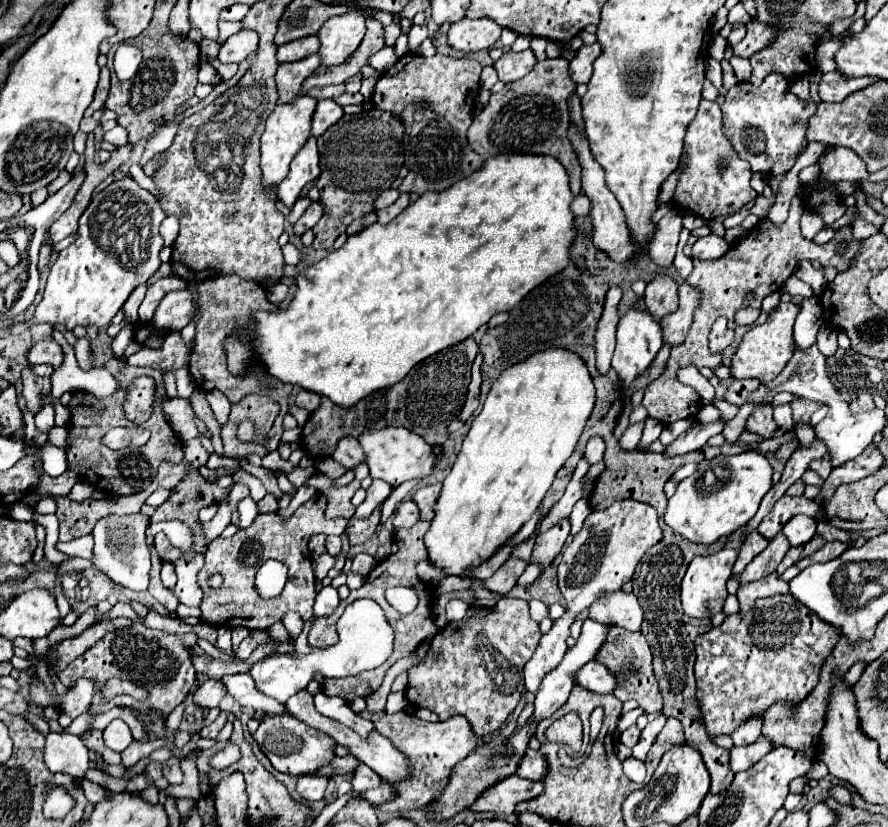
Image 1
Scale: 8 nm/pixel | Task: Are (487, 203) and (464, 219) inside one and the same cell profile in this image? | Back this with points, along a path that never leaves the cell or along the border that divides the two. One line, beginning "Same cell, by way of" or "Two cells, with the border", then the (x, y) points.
Same cell, by way of (476, 215)

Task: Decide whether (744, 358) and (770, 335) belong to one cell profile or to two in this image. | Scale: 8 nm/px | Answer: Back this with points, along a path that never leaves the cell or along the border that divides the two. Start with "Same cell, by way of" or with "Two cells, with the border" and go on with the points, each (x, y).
Same cell, by way of (759, 348)

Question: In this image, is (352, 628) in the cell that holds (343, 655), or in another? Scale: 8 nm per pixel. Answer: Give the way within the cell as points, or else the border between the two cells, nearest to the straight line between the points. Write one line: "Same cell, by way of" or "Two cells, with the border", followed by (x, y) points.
Same cell, by way of (352, 642)

